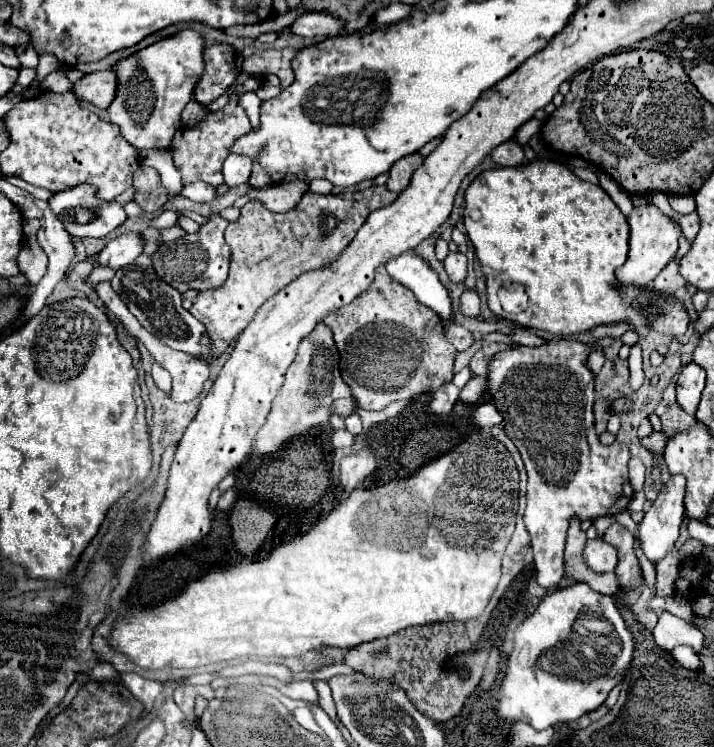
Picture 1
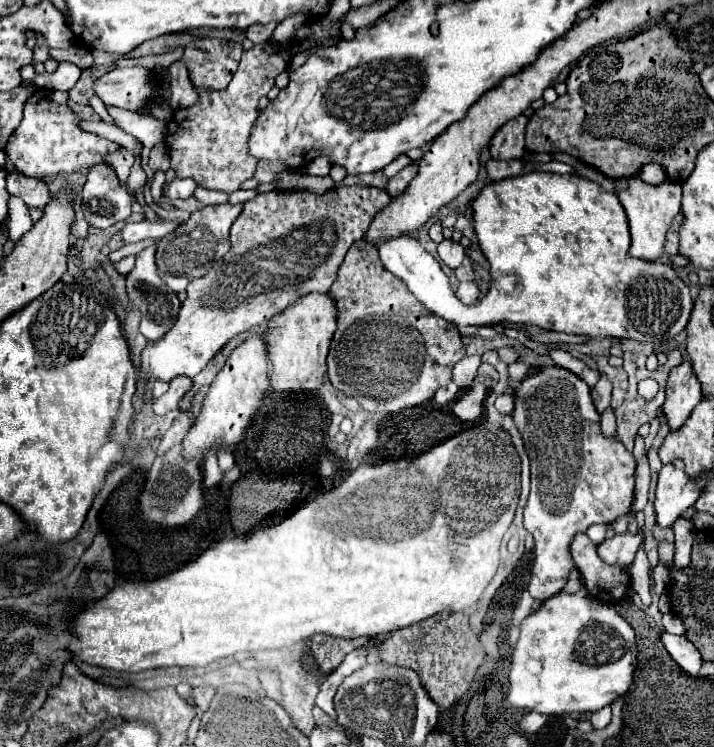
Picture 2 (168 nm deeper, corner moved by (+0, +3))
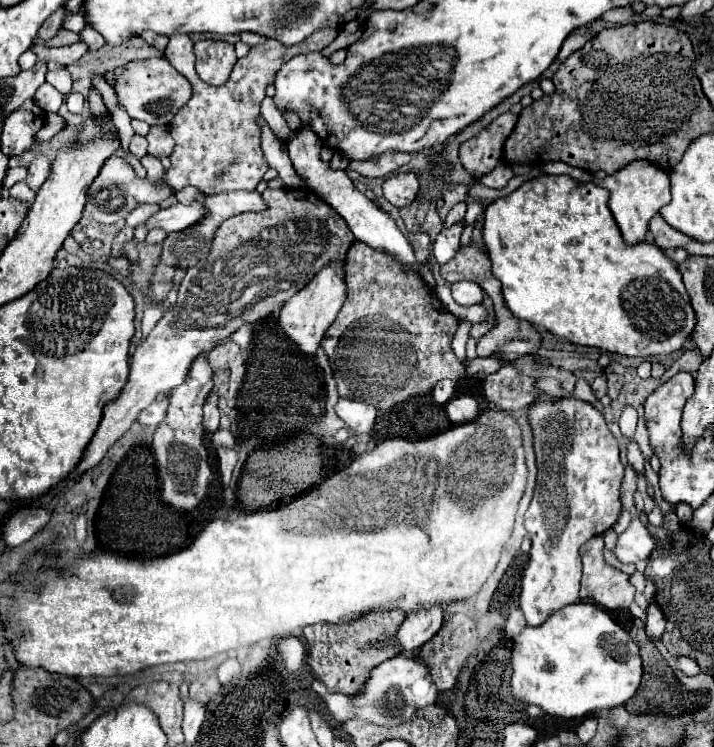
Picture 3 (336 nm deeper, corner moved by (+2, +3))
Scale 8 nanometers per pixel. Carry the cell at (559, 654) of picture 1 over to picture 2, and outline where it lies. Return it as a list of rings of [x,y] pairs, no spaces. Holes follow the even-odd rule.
[[[586,590],[576,594],[560,592],[546,600],[520,626],[520,638],[512,652],[508,702],[514,708],[540,714],[584,714],[596,712],[620,698],[632,684],[636,670],[636,638],[632,626],[614,610],[612,604],[594,600]]]

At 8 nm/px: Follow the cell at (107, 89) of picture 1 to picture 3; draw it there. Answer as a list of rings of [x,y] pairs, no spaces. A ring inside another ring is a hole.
[[[148,58],[148,60],[132,60],[124,66],[124,70],[116,76],[114,90],[120,106],[126,108],[130,118],[144,120],[150,126],[166,126],[182,108],[182,104],[190,98],[190,82],[170,66],[166,58]]]

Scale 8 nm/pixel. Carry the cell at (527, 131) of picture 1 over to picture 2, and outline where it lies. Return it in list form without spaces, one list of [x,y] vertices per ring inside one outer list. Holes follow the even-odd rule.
[[[516,116],[508,120],[502,128],[498,128],[496,136],[492,136],[488,150],[490,158],[494,160],[522,160],[524,156],[524,130],[526,130],[528,118],[526,116]]]

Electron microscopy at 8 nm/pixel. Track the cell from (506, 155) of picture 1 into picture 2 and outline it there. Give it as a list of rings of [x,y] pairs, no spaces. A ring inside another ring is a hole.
[[[488,160],[486,162],[486,174],[490,182],[514,178],[514,176],[520,176],[522,172],[524,172],[522,160]]]

